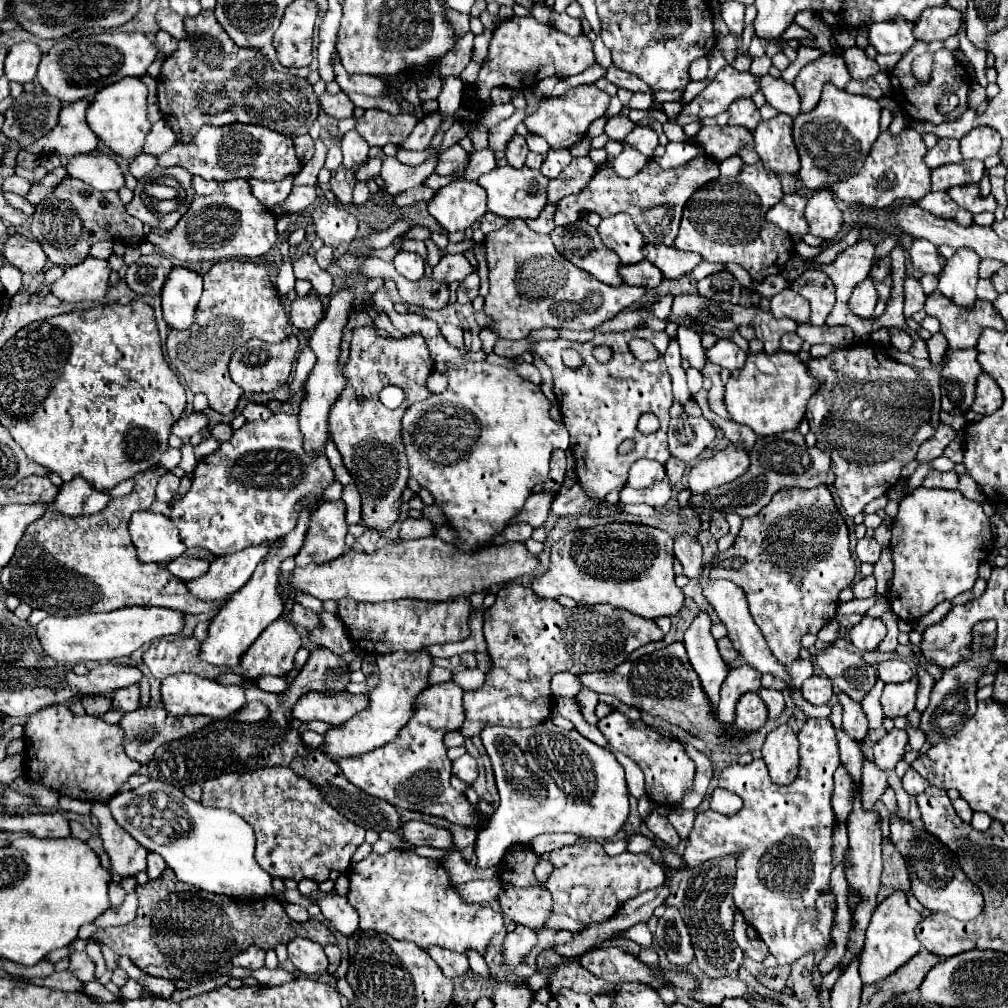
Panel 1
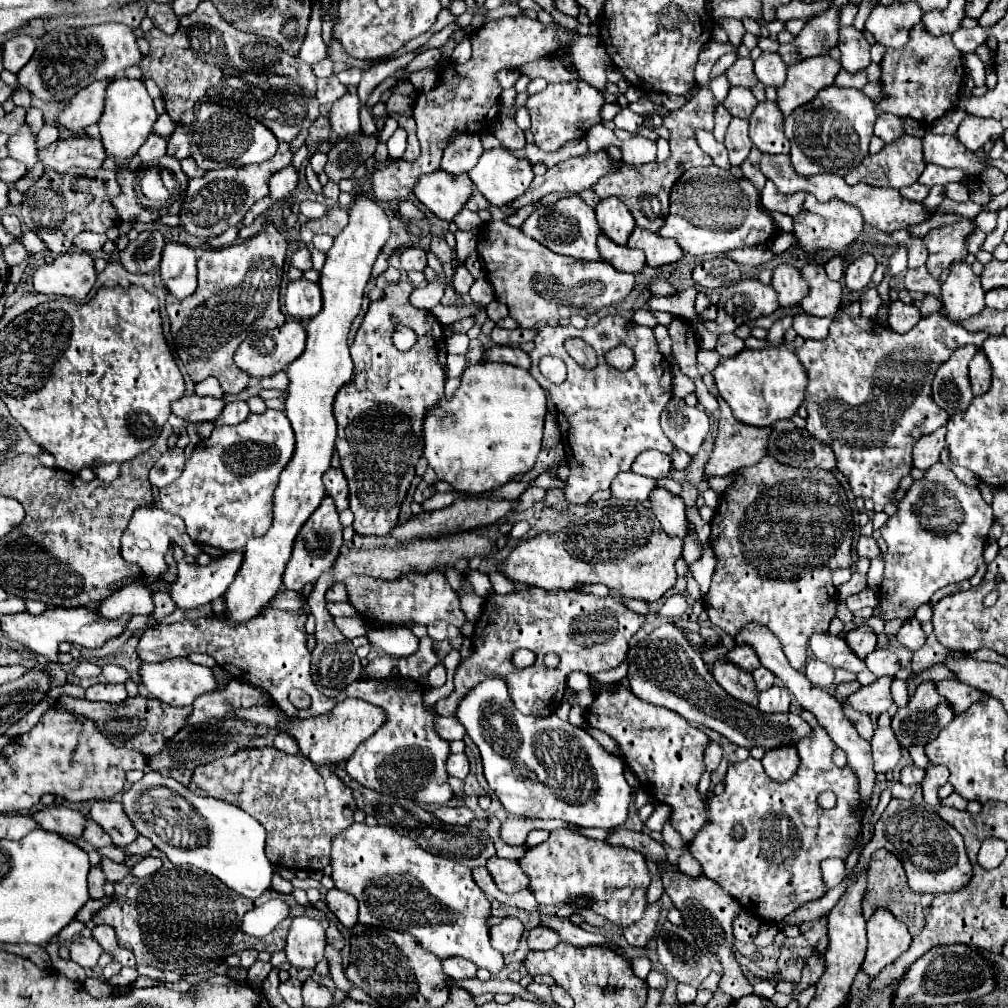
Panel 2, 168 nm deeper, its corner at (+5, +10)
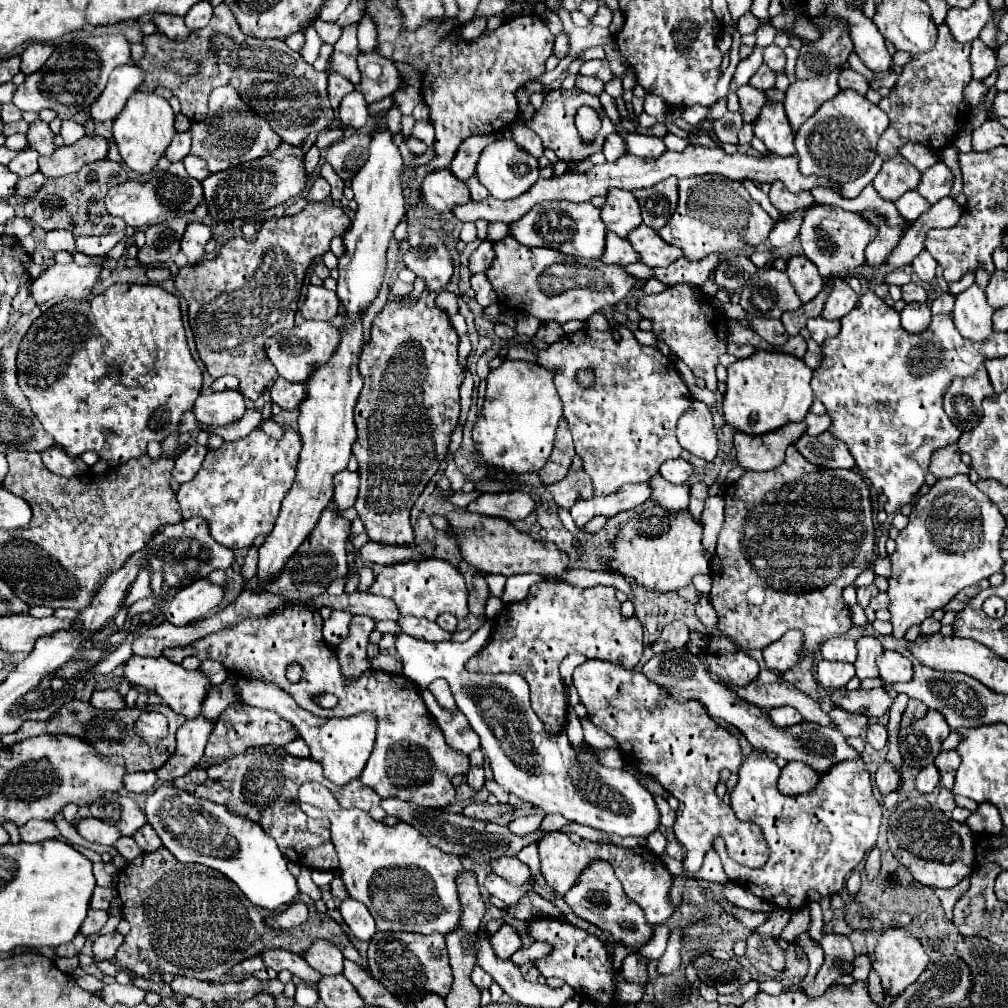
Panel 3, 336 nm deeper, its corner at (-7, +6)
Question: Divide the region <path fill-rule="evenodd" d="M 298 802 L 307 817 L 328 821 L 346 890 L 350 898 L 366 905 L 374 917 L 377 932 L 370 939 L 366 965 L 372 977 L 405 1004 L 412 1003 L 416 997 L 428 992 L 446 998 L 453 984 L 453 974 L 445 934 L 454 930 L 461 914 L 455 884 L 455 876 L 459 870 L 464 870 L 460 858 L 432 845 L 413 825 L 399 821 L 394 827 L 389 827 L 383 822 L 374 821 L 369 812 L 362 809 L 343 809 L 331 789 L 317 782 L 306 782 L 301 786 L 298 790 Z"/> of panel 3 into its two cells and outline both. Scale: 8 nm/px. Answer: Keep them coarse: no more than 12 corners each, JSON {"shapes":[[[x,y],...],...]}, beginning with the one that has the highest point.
{"shapes":[[[306,782],[350,898],[377,930],[458,925],[453,853]],[[379,931],[367,970],[405,1004],[453,984],[445,936]]]}

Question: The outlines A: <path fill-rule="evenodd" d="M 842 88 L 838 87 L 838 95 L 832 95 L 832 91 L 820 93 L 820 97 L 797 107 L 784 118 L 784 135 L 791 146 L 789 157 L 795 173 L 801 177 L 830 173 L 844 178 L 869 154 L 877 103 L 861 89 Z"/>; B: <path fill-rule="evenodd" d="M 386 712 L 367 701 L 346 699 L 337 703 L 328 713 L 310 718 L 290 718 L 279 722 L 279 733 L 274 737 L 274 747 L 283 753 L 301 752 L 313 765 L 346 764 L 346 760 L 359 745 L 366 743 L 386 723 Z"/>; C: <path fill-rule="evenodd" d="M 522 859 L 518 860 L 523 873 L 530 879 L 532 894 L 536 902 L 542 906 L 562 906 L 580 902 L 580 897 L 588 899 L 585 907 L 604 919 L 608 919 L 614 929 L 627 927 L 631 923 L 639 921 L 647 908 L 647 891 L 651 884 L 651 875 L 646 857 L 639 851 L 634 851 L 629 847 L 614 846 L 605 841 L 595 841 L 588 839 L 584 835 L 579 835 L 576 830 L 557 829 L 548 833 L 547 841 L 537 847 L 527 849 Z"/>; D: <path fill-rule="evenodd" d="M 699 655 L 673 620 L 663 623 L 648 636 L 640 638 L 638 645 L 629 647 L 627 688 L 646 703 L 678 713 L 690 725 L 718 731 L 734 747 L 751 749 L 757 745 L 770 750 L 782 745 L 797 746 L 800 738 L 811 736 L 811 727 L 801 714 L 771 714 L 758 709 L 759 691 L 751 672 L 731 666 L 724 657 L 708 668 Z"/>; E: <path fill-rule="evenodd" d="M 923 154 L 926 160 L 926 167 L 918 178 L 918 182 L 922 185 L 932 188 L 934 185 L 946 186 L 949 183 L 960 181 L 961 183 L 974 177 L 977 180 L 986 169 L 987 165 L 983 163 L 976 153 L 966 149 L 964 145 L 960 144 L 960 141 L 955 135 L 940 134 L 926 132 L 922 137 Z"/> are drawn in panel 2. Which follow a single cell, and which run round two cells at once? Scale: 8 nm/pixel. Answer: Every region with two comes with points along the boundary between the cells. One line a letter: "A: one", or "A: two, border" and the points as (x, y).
A: one
B: two, border (279, 732), (288, 731), (294, 738), (300, 751)
C: one
D: two, border (710, 668), (713, 678), (731, 696), (737, 700), (755, 705)
E: two, border (927, 164), (959, 167), (966, 178)

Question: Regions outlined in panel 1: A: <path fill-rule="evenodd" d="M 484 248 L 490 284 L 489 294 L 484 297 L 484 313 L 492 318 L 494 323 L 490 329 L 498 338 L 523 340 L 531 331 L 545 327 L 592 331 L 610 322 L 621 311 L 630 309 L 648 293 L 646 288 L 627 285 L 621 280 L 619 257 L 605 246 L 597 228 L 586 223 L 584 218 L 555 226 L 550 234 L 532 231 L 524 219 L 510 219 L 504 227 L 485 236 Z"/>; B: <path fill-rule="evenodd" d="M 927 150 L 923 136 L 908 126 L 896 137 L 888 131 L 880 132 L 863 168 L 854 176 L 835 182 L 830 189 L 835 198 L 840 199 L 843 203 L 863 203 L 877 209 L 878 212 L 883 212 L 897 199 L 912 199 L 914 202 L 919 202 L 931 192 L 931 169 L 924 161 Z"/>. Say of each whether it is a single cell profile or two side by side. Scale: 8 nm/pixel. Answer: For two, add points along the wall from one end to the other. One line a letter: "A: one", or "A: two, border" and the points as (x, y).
A: two, border (550, 234), (554, 248), (576, 266), (607, 284), (616, 286), (623, 282)
B: one

